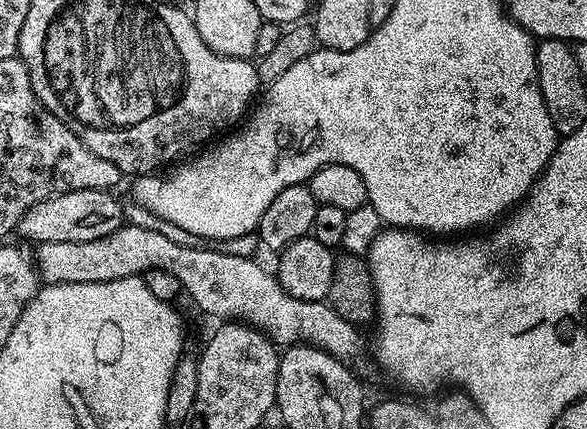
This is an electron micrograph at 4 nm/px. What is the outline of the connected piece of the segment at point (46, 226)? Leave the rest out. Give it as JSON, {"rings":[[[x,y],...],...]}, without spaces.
{"rings":[[[72,191],[39,201],[18,221],[16,234],[33,245],[45,242],[83,242],[107,237],[123,226],[123,207],[109,191]]]}

